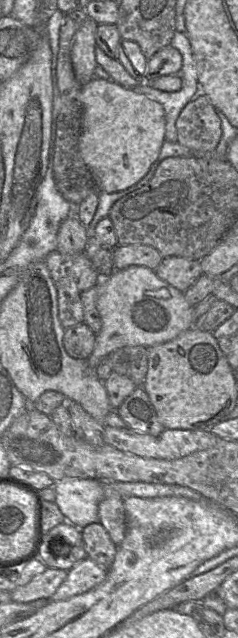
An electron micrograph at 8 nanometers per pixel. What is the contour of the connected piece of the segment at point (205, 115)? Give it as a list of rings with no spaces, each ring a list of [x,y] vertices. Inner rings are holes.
[[[207,95],[194,97],[180,112],[176,120],[178,143],[194,155],[211,155],[221,135],[221,120]]]

